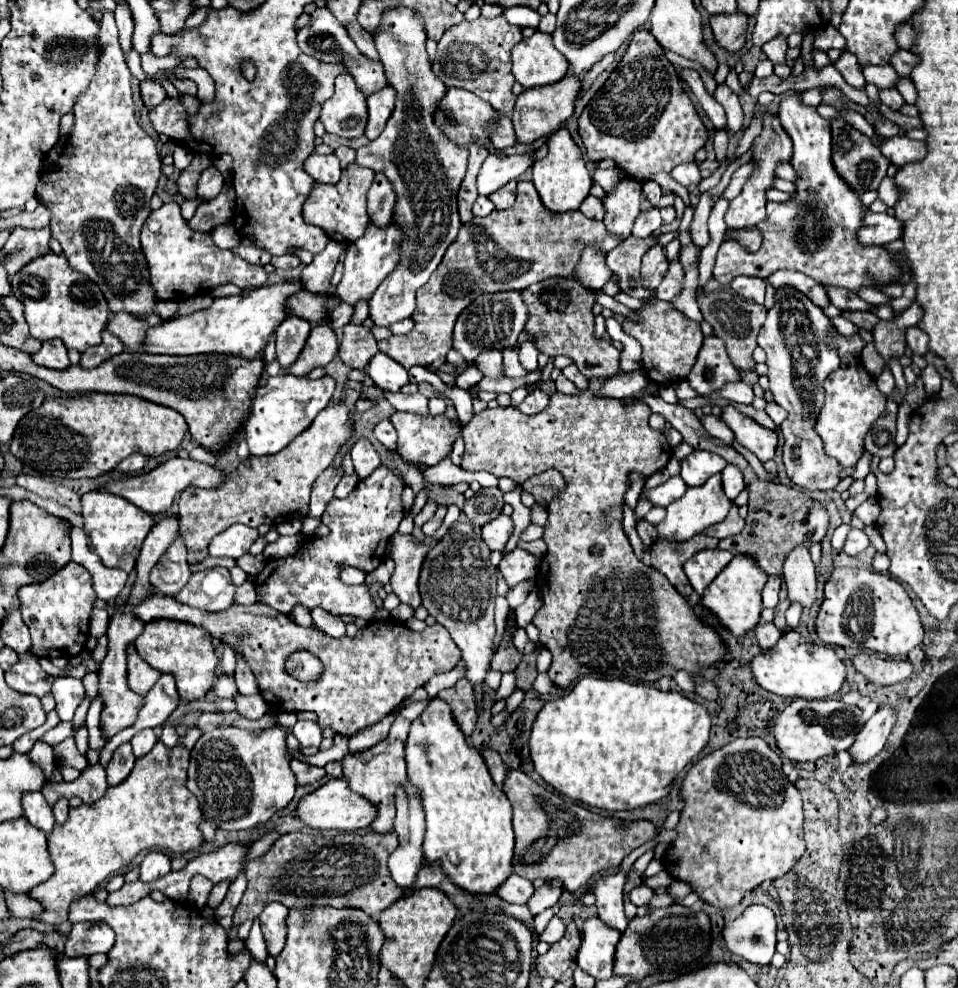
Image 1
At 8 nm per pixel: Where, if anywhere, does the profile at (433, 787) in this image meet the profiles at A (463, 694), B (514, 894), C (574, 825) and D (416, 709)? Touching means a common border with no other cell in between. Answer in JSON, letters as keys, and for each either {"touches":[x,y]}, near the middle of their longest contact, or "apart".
{"A":{"touches":[452,716]},"B":{"touches":[502,883]},"C":{"touches":[512,827]},"D":{"touches":[423,710]}}

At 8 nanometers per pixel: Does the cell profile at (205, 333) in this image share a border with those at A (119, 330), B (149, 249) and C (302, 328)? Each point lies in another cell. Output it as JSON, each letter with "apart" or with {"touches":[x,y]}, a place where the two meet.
{"A":{"touches":[146,331]},"B":{"touches":[256,287]},"C":{"touches":[280,323]}}

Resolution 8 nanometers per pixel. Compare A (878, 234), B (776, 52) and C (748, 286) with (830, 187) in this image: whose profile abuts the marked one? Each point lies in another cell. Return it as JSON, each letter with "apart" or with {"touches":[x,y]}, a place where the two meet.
{"A":{"touches":[856,237]},"B":"apart","C":{"touches":[743,276]}}

